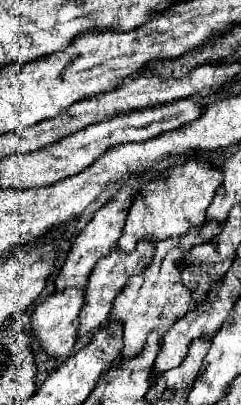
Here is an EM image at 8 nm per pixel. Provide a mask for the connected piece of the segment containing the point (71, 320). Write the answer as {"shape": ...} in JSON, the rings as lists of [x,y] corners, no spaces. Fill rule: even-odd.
{"shape":[[[66,288],[62,292],[50,294],[32,312],[32,316],[30,316],[30,334],[38,340],[40,352],[44,352],[48,358],[60,358],[60,356],[66,356],[72,350],[72,346],[76,342],[78,312],[80,312],[82,304],[84,304],[84,290],[78,292],[76,288]]]}

